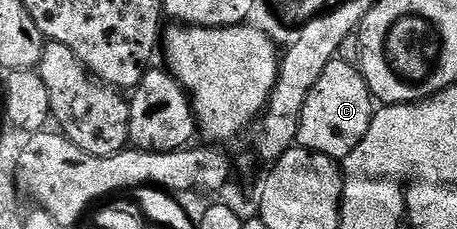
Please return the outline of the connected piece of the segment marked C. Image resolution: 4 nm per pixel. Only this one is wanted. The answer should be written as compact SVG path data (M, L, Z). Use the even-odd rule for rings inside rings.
M334 59L321 70L321 78L317 78L317 86L309 90L309 98L305 98L305 106L301 110L299 123L298 147L313 150L317 154L325 154L329 159L342 162L369 134L371 117L377 111L376 101L371 95L362 71L356 65L341 59Z

